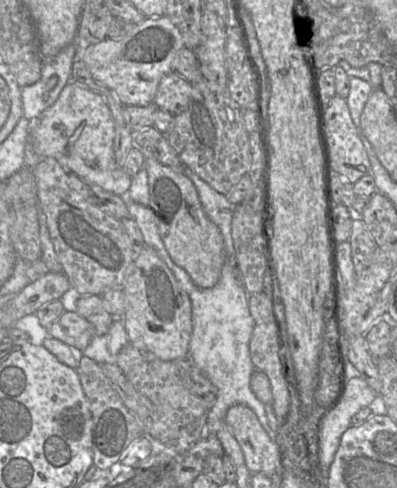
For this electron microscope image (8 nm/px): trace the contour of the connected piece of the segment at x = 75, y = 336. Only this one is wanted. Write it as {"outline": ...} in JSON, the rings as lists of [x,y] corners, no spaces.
{"outline":[[[65,311],[46,329],[50,336],[79,351],[85,350],[95,336],[89,321],[76,311]]]}

